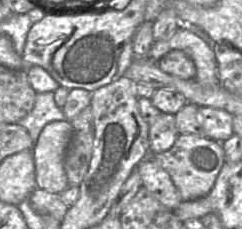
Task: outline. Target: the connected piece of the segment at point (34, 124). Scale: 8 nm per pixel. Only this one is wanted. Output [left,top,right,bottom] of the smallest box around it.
[17,92,66,144]

